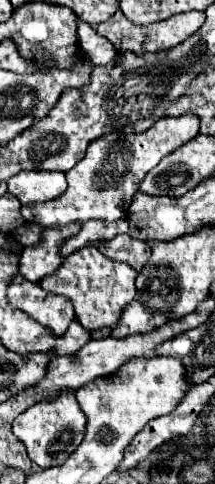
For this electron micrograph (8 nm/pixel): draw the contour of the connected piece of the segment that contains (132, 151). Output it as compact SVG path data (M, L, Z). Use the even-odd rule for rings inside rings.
M185 113L181 117L161 117L151 129L145 133L123 135L123 133L107 133L87 147L85 157L67 171L67 191L57 199L35 203L31 207L21 207L21 213L27 221L49 227L63 227L69 223L87 223L91 219L103 223L115 223L125 217L127 207L139 189L143 177L171 151L179 149L183 143L191 141L199 133L199 119L193 113ZM93 161L99 161L99 171L91 173Z

